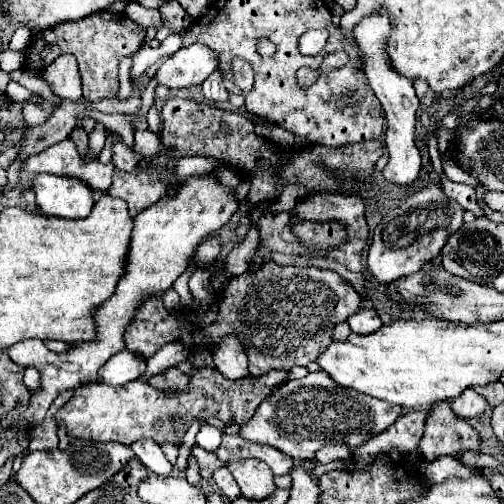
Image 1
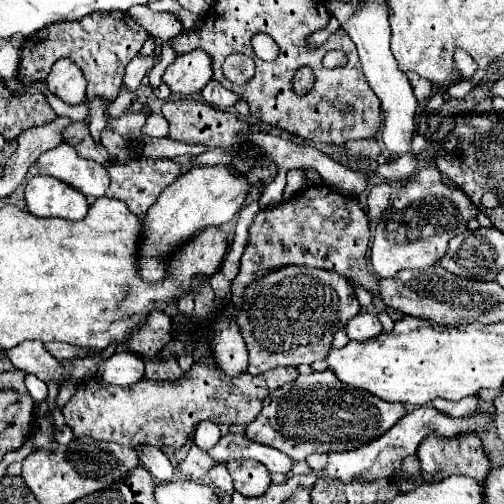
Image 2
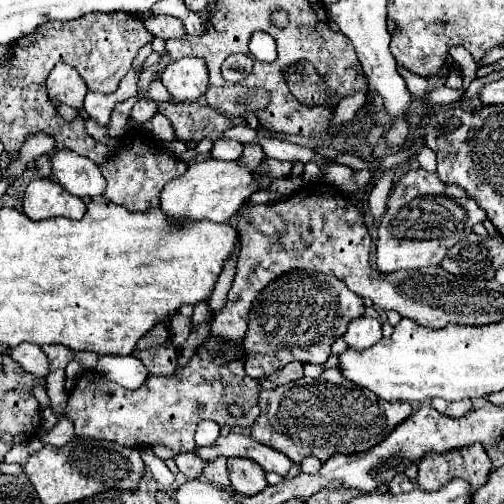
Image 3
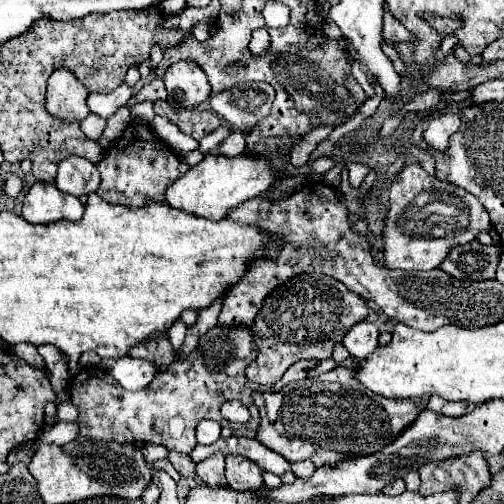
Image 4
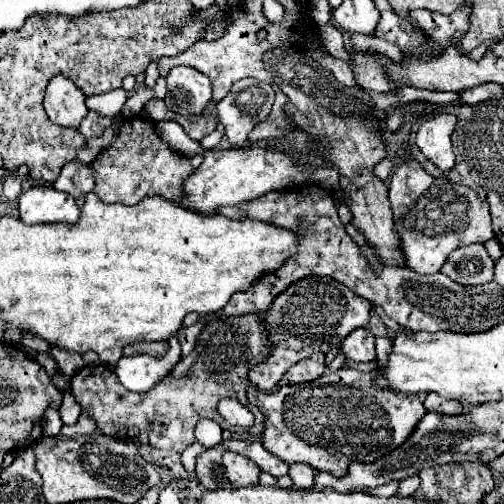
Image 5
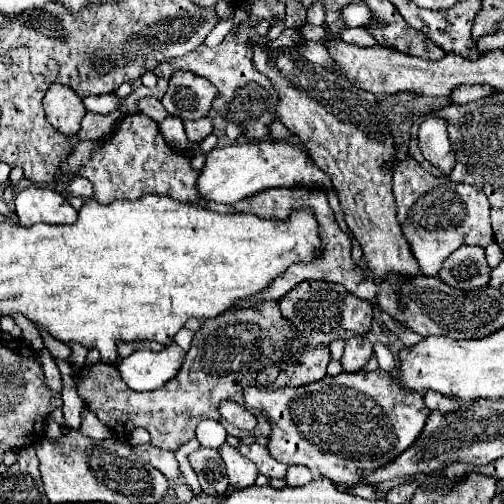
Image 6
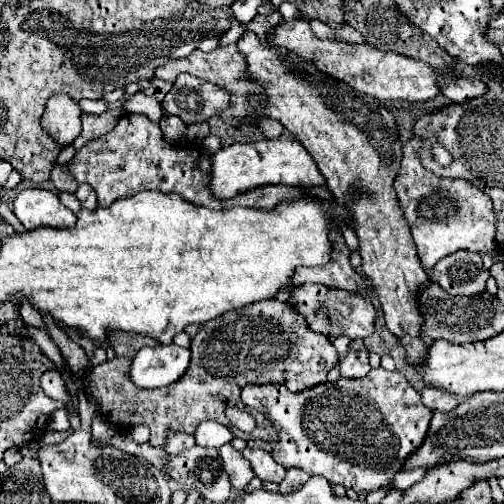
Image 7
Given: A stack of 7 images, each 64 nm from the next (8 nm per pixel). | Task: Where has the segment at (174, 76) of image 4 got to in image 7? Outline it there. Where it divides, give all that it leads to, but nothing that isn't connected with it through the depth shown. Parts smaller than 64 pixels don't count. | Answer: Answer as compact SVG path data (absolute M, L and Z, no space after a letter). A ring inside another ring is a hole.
M180 74L170 92L162 100L166 114L182 118L186 124L204 122L218 110L228 106L228 92L208 80L200 80L192 74Z

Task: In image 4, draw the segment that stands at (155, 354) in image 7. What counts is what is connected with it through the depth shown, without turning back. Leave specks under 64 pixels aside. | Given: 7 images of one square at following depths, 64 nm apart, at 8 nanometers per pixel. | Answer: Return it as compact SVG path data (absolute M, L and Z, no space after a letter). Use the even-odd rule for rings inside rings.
M176 320L176 322L172 324L172 328L168 330L168 339L170 342L172 342L174 350L178 350L178 348L182 346L182 342L184 342L184 336L186 336L186 330L188 330L188 326L186 326L182 320ZM124 356L118 360L114 360L114 358L102 360L100 366L126 390L146 388L156 374L154 364L148 364L146 360L138 360L138 358L130 358L130 356Z

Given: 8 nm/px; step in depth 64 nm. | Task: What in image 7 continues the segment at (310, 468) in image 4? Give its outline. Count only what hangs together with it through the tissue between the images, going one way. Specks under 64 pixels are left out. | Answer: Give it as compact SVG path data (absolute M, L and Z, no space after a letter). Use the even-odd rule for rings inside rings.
M288 468L286 478L280 482L280 492L294 492L294 490L298 490L308 478L310 478L308 472L304 472L300 468Z

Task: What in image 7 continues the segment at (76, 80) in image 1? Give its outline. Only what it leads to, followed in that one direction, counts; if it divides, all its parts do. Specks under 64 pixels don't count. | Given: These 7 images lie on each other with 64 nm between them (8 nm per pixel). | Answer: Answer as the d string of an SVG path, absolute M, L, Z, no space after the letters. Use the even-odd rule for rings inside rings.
M52 94L42 116L44 130L62 146L68 146L80 134L80 104L68 94Z

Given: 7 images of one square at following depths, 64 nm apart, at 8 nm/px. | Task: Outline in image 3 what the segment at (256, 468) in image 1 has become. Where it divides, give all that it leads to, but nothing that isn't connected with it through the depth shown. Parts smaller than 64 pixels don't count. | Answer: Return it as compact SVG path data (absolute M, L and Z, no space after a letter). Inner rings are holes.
M230 458L228 472L230 472L230 482L232 482L230 488L244 496L254 496L268 486L266 472L260 468L260 464L248 458Z

